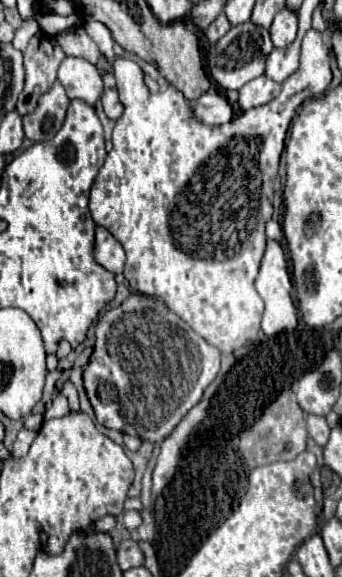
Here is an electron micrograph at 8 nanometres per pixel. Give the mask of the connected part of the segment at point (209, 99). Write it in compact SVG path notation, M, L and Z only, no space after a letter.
M211 87L206 93L201 94L197 100L189 102L191 112L197 120L209 126L225 124L233 118L233 106L227 102L227 98L214 87Z

